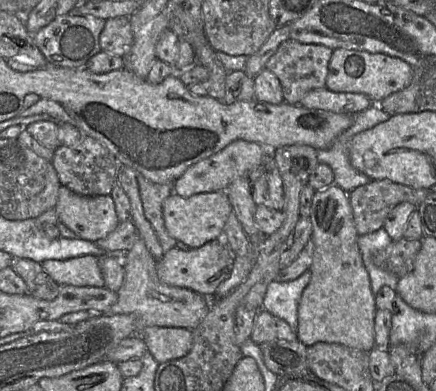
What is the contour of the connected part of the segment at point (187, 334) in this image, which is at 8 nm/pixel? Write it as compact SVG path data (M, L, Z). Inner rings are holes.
M151 326L141 336L159 364L186 356L193 344L193 330L187 328Z

